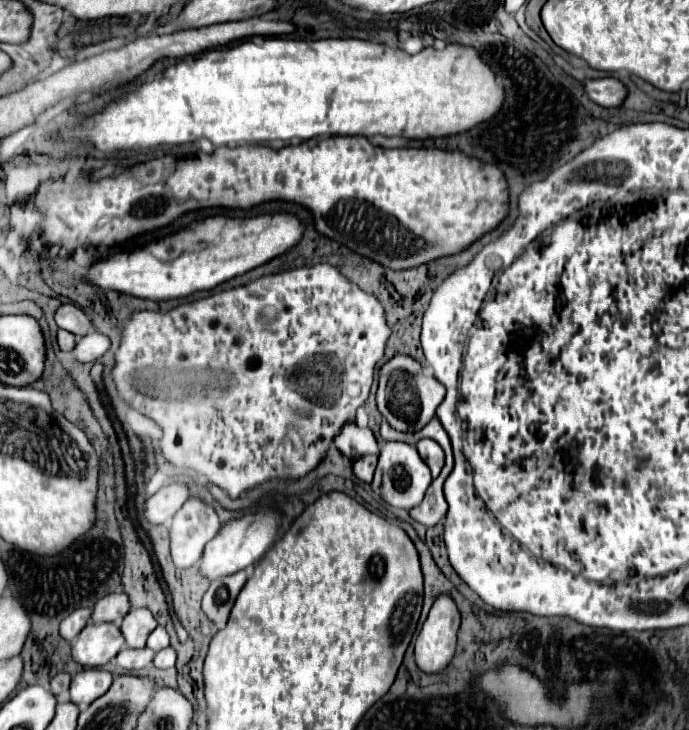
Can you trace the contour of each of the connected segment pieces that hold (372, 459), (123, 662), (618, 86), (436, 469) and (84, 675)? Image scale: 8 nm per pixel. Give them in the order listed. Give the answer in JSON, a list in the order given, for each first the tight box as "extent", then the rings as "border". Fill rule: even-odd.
[{"extent":[354,455,378,483],"border":[[[366,455],[362,459],[356,459],[354,461],[354,475],[360,481],[370,483],[372,481],[372,475],[374,475],[374,469],[376,469],[376,461],[378,461],[376,455]]]},{"extent":[116,647,154,671],"border":[[[124,647],[118,655],[116,655],[116,663],[126,669],[126,671],[138,671],[138,669],[144,669],[152,663],[154,659],[154,653],[144,647],[144,649],[128,649]]]},{"extent":[584,77,626,107],"border":[[[614,77],[588,79],[584,81],[584,91],[590,97],[590,101],[602,107],[618,107],[626,97],[626,87]]]},{"extent":[416,439,444,479],"border":[[[420,439],[416,443],[416,449],[418,449],[422,461],[430,467],[432,479],[436,479],[440,475],[442,465],[444,465],[444,451],[442,451],[442,447],[436,441],[432,441],[432,439]]]},{"extent":[70,669,112,709],"border":[[[102,669],[80,671],[70,683],[70,701],[86,709],[92,701],[102,697],[112,685],[112,675]]]}]

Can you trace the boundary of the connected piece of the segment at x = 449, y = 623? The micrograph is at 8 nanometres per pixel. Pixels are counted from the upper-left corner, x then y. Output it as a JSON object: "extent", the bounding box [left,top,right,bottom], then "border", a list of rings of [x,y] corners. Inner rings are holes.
{"extent":[416,595,460,673],"border":[[[440,595],[416,639],[416,665],[424,673],[440,673],[448,667],[456,651],[460,613],[448,595]]]}

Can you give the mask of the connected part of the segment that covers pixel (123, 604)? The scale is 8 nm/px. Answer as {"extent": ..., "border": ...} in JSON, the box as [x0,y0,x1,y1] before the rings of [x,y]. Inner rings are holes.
{"extent":[92,593,130,623],"border":[[[116,593],[116,595],[106,595],[102,597],[92,611],[92,621],[94,623],[118,623],[126,613],[130,611],[130,603],[128,597],[124,593]]]}

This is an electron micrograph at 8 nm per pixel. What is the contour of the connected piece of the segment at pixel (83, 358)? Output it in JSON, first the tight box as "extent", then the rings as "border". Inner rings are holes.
{"extent":[74,333,110,363],"border":[[[88,333],[84,337],[78,337],[74,347],[74,357],[78,363],[94,363],[98,357],[102,357],[110,347],[110,339],[106,339],[100,333]]]}

